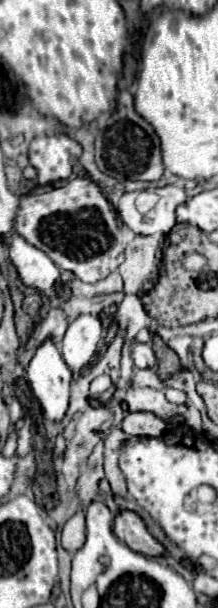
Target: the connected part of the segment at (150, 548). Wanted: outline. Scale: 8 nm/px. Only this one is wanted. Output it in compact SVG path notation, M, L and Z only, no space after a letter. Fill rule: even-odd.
M125 510L119 516L115 516L113 530L121 542L125 542L131 550L143 556L163 558L167 554L167 548L147 530L145 522L135 512Z

